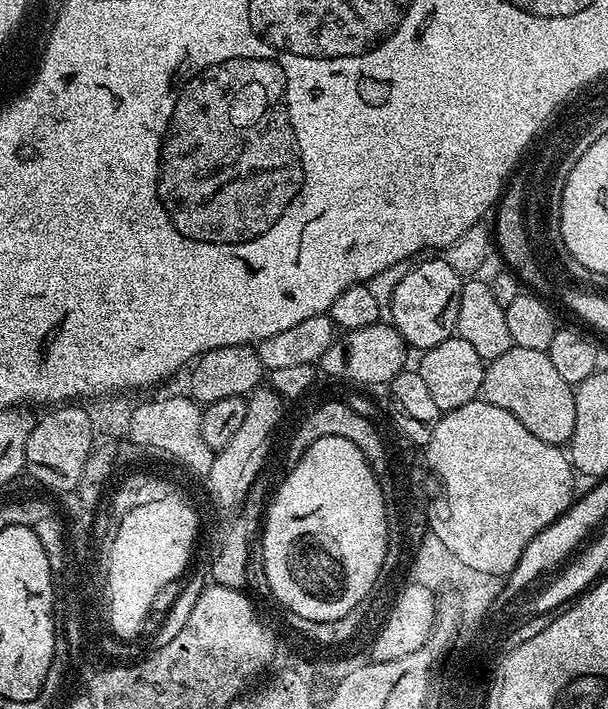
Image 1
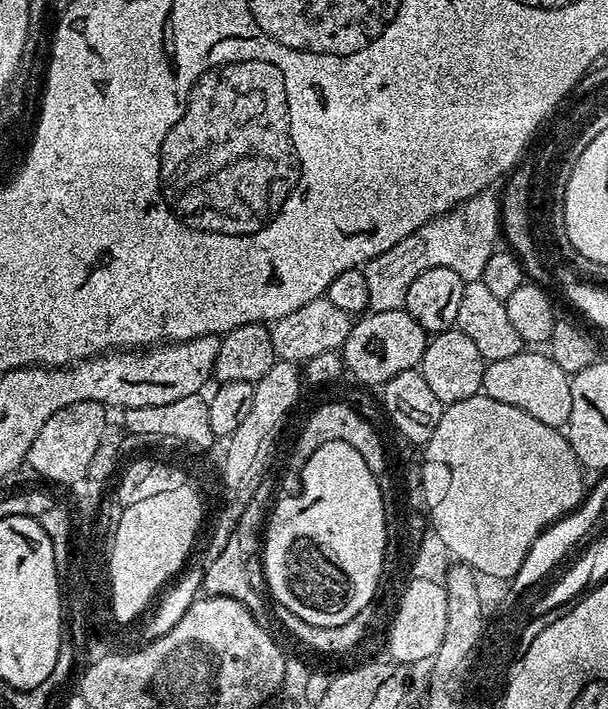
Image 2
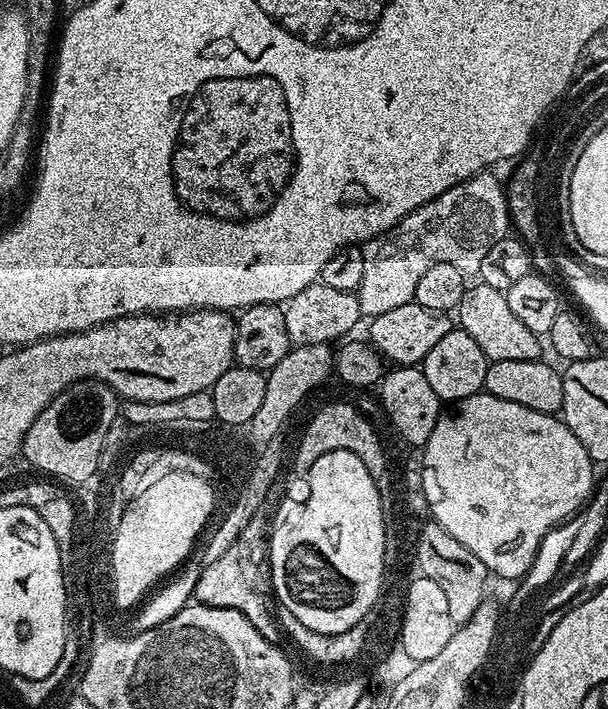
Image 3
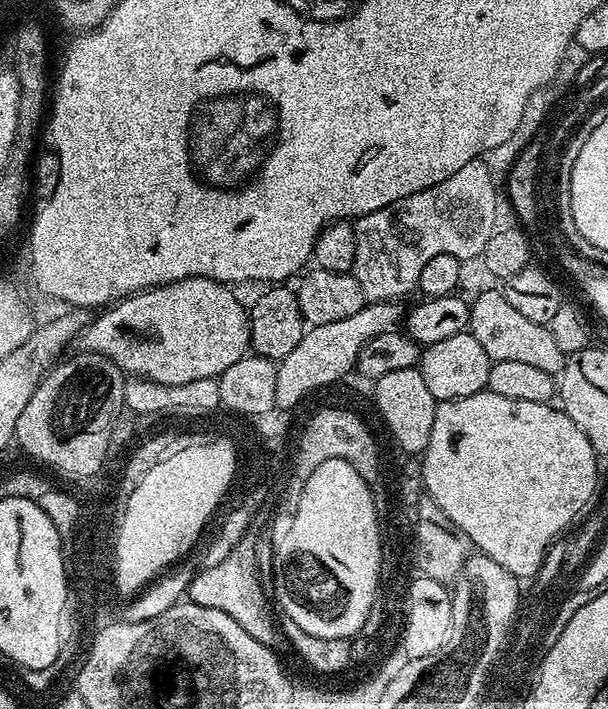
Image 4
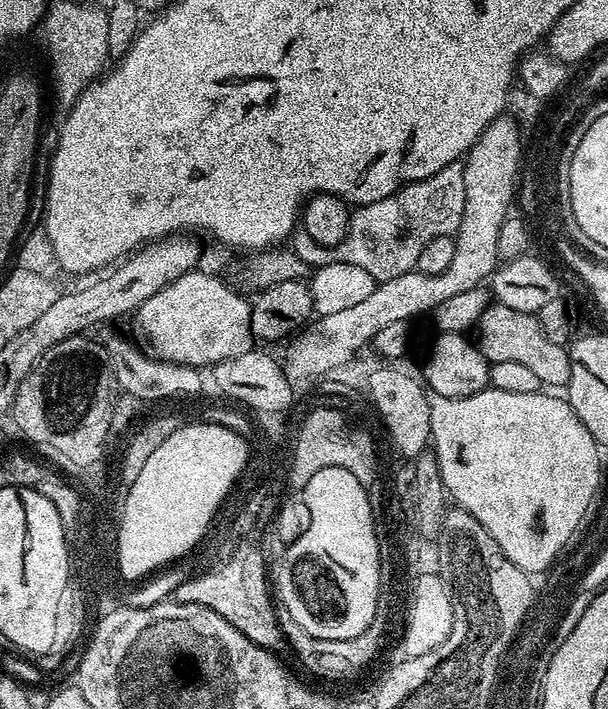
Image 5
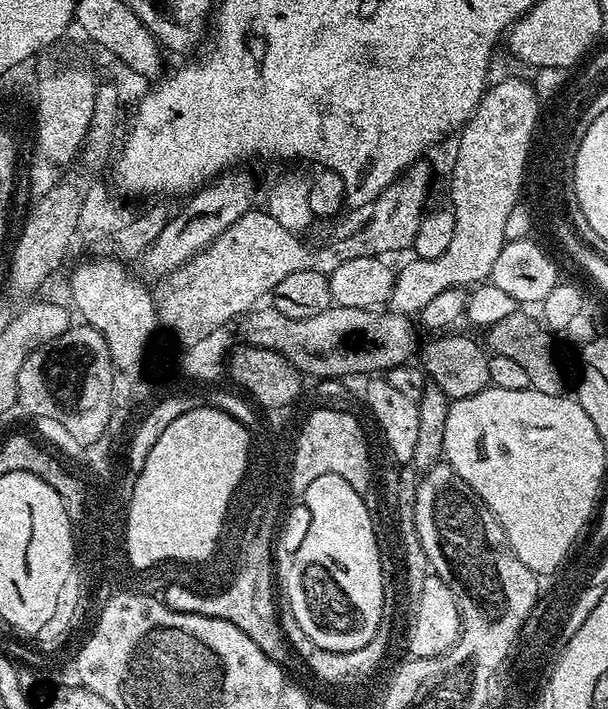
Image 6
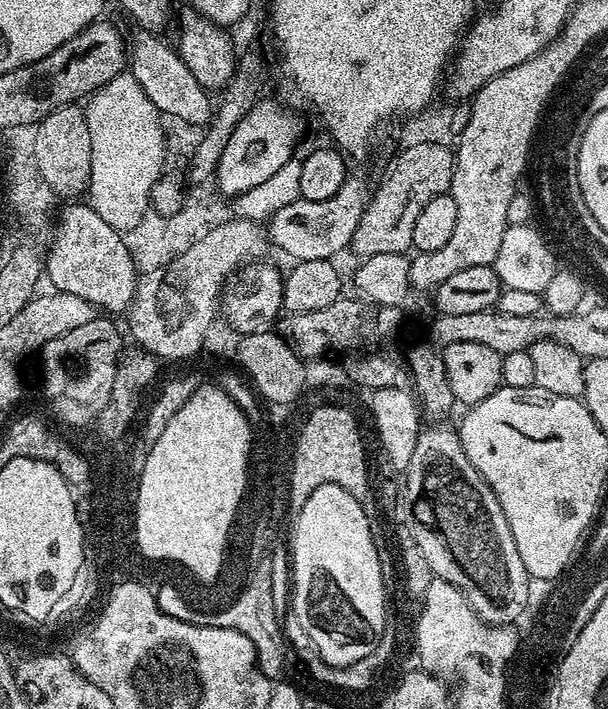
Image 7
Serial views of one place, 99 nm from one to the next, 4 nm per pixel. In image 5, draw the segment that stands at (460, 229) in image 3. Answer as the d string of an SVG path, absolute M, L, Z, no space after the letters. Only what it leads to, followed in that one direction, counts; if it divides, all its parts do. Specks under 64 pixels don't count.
M461 159L448 163L430 178L406 184L392 195L355 207L347 236L332 248L323 248L304 227L290 237L290 248L302 262L317 270L330 263L348 263L364 268L375 283L401 277L415 269L422 249L434 238L455 235L465 212L465 172Z

